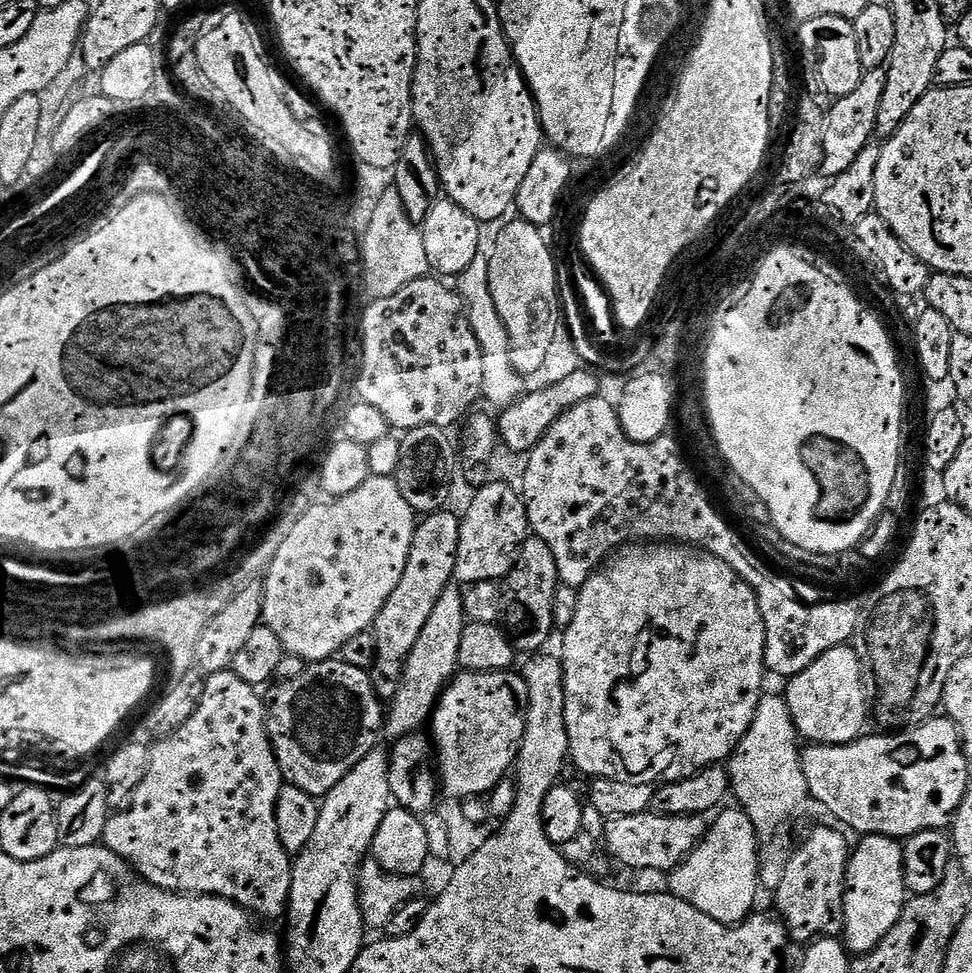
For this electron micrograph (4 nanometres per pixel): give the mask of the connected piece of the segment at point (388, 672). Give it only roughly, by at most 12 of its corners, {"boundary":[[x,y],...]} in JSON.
{"boundary":[[460,519],[417,523],[402,579],[373,624],[377,695],[410,651],[453,581]]}

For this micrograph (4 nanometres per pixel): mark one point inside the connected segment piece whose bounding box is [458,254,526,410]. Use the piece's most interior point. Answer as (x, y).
(501, 384)

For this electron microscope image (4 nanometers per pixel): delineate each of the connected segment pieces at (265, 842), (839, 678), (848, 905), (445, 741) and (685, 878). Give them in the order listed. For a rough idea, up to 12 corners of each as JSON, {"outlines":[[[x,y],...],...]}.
{"outlines":[[[233,670],[149,751],[103,847],[285,915],[266,704]],[[855,647],[826,650],[786,699],[808,744],[865,735],[870,709]],[[867,833],[851,851],[842,941],[864,955],[908,901],[903,843]],[[461,671],[430,719],[449,799],[507,777],[527,714],[504,671]],[[743,808],[711,821],[667,891],[731,926],[761,886]]]}

